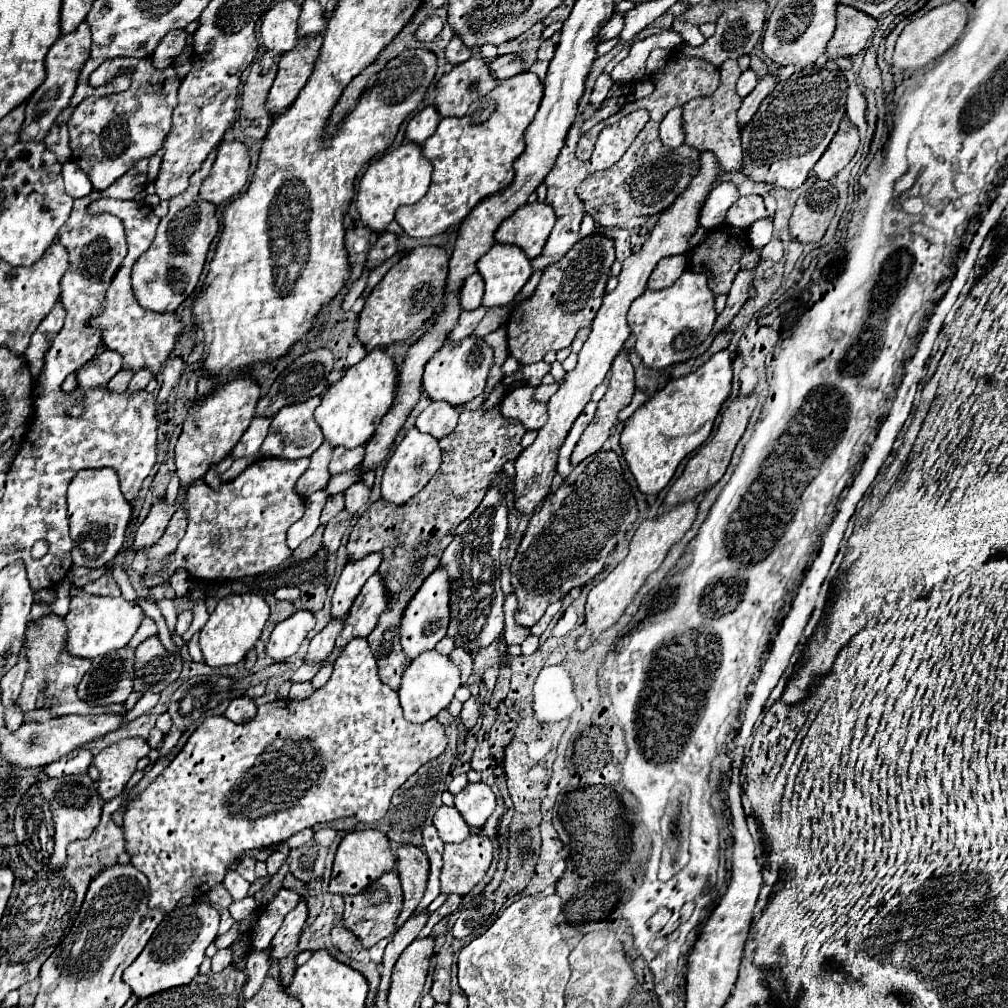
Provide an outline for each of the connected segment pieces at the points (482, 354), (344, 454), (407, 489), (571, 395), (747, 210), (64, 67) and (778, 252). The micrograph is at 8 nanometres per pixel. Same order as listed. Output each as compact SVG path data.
M467 336L459 342L445 342L439 352L425 364L423 374L423 390L429 394L431 400L443 400L451 406L465 404L479 396L485 390L485 380L493 364L493 350L491 346L477 336Z
M365 444L359 446L359 448L353 448L353 450L347 450L347 448L335 448L333 452L333 460L329 464L329 472L331 474L341 474L341 472L349 472L353 470L355 466L359 466L365 458Z
M411 428L405 434L405 438L397 444L397 448L393 450L385 466L383 480L381 480L381 496L393 504L405 504L433 478L439 464L441 464L441 450L439 450L437 440L431 434L423 434L417 428Z
M703 152L701 154L701 172L693 178L689 188L675 200L675 204L671 208L667 208L663 214L659 214L659 222L655 224L655 228L647 236L647 242L643 244L643 248L639 252L633 252L623 262L623 270L619 274L619 284L611 294L605 294L603 306L599 308L599 312L591 324L591 334L579 352L577 368L571 374L567 374L565 382L559 386L559 390L551 396L551 400L547 404L549 420L539 430L535 442L531 446L527 446L515 462L517 476L515 476L515 502L513 502L513 506L519 514L533 514L535 508L551 492L551 480L557 472L559 446L563 444L563 438L567 438L567 430L571 430L575 418L583 412L583 408L591 400L593 390L605 380L605 374L609 372L615 356L623 350L623 344L631 334L631 330L627 326L627 312L629 312L631 302L647 290L647 280L661 258L685 254L689 250L689 238L699 228L699 210L701 210L699 206L703 206L715 180L719 178L719 174L721 174L721 164L717 162L715 154Z
M757 194L743 196L739 198L729 210L727 210L727 224L735 228L745 228L749 230L757 220L767 218L769 212L763 204L763 198Z
M81 24L71 34L59 36L59 40L49 48L47 58L45 58L47 78L45 78L43 86L39 86L39 90L35 90L31 100L27 102L27 110L25 110L27 118L25 118L25 124L21 128L21 140L37 140L39 142L47 136L47 130L51 130L57 116L69 104L69 100L75 92L77 78L79 78L79 74L81 74L81 70L89 58L89 48L91 48L91 30L87 24Z
M771 240L765 248L761 248L761 260L773 260L773 262L779 262L785 254L785 248L783 248L783 242L781 240Z

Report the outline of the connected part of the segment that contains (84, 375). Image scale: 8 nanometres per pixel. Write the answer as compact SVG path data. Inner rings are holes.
M103 350L89 364L77 370L77 388L87 392L93 388L105 386L121 370L121 364L123 364L123 358L117 352Z

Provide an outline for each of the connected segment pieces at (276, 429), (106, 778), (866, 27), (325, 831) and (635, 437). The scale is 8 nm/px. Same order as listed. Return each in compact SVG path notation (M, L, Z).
M309 398L303 404L293 404L293 406L285 406L283 410L279 410L279 414L275 414L269 434L259 450L261 458L303 458L303 456L311 456L323 442L323 432L315 422L315 408L321 404L321 398Z
M143 738L121 740L95 756L95 766L99 770L99 796L109 802L123 792L129 778L137 770L137 762L149 754L149 744Z
M839 4L837 6L837 30L827 44L829 58L843 58L853 56L865 50L867 40L873 36L873 30L877 28L877 20L861 14L859 10Z
M319 828L315 832L315 842L321 846L329 846L335 840L335 836L337 836L337 832L333 828Z
M721 350L695 372L671 380L627 420L621 432L621 450L643 494L659 494L681 460L709 438L721 406L731 394L731 378L731 352Z

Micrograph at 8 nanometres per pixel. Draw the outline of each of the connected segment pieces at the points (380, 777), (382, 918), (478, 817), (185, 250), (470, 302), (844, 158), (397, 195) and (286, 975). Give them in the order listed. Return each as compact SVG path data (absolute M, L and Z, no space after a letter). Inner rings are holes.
M365 638L351 640L349 646L343 648L341 656L333 664L333 676L329 678L329 682L323 688L315 690L315 694L311 698L307 698L307 700L277 700L271 704L263 704L257 708L255 718L251 722L245 722L245 724L233 724L225 716L211 716L211 718L203 720L203 724L191 734L191 738L187 740L183 750L175 756L175 760L141 794L137 794L127 804L125 824L123 824L125 848L127 848L127 854L131 856L131 864L149 878L149 886L151 886L149 906L167 914L175 908L175 904L181 898L185 898L185 896L199 898L199 896L207 894L213 886L221 884L225 874L227 874L229 864L235 858L239 858L245 850L259 850L259 848L275 846L275 844L285 842L287 838L291 838L293 834L297 834L305 828L313 828L315 824L331 822L331 820L345 818L345 816L357 816L357 820L361 820L361 822L381 820L389 808L389 802L391 802L391 796L395 794L395 790L401 788L401 784L411 774L415 774L423 764L427 764L429 760L443 754L443 748L447 748L447 736L445 736L443 724L437 718L427 720L427 724L407 722L401 716L397 692L393 688L389 688L387 684L383 684L377 676L377 662L367 646L367 640Z
M395 870L385 872L379 880L375 880L371 886L367 886L363 892L359 892L355 896L345 896L343 900L345 900L343 926L349 932L353 932L365 948L371 948L373 944L377 944L383 938L389 938L397 930L395 922L403 908L403 894L401 894L399 876Z
M483 782L467 784L455 796L455 808L461 812L461 816L471 828L483 828L485 820L495 810L495 794Z
M217 150L211 152L201 164L201 168L191 176L189 188L177 198L169 200L169 214L161 218L153 244L149 246L149 250L145 250L139 256L139 260L133 266L133 276L131 276L133 290L137 296L137 302L143 308L149 308L155 312L175 312L179 304L193 294L199 282L209 246L215 234L219 232L215 206L199 198L199 186L203 178L209 174L215 162L215 156L217 156Z
M479 272L471 274L469 278L465 278L461 290L459 290L459 304L463 310L475 310L481 306L481 298L483 298L483 278Z
M843 118L843 122L841 122L835 138L831 140L827 152L815 164L815 170L813 170L815 178L831 180L835 174L839 174L855 156L857 146L859 146L857 128L847 118Z
M409 142L385 154L379 160L371 160L357 190L357 210L361 214L363 224L375 234L385 234L399 206L411 206L427 194L431 184L431 172L433 172L431 162L423 158L421 148Z
M299 902L299 906L287 914L283 926L279 928L279 932L271 942L271 948L269 948L271 962L279 964L279 978L283 986L289 986L293 980L297 942L305 926L305 920L307 920L307 906L305 902Z

